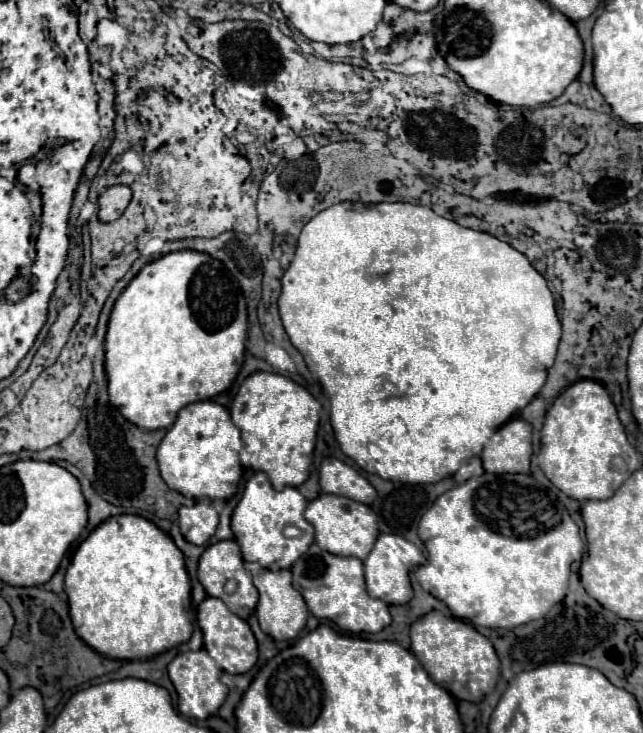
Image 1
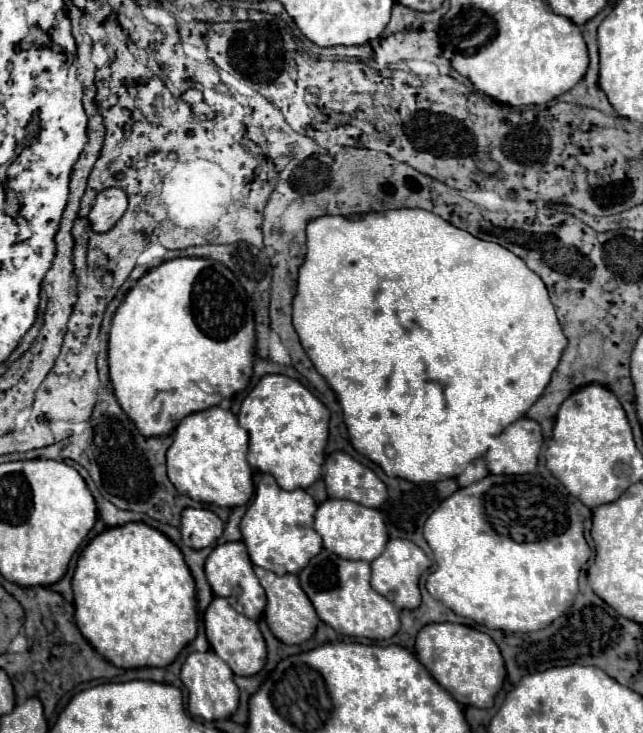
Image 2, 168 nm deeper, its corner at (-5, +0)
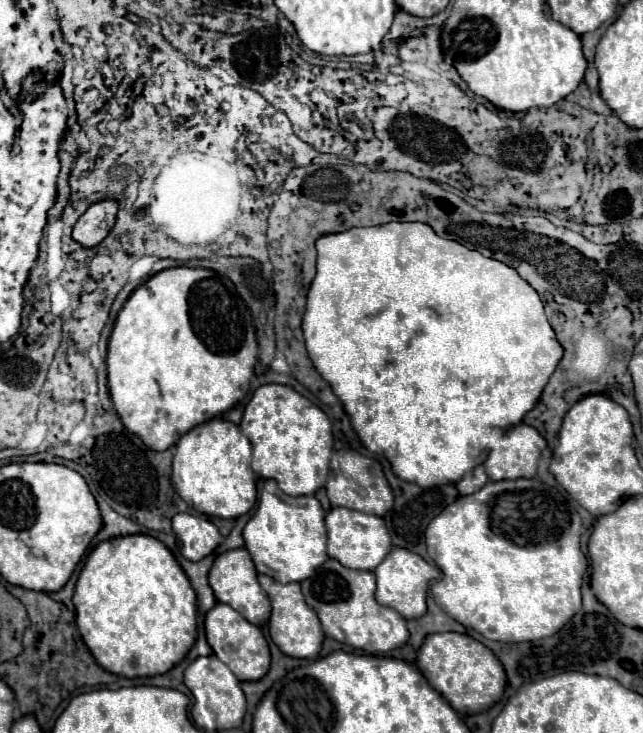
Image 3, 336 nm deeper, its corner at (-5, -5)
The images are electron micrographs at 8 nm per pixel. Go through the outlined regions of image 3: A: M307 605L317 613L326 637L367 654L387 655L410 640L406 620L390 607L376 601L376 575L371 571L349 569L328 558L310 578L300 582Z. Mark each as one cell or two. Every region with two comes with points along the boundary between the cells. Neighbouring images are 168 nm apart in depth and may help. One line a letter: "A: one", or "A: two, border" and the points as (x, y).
A: one

